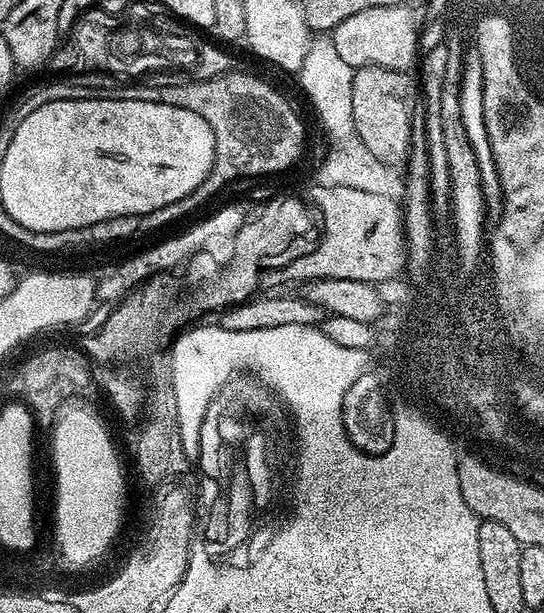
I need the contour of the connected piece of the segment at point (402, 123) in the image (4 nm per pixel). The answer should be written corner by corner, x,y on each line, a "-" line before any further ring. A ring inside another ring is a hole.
368,64
355,73
351,115
355,119
354,131
359,131
361,144
383,164
400,166
408,163
411,153
411,127
413,114
421,107
421,88
410,71
382,68

